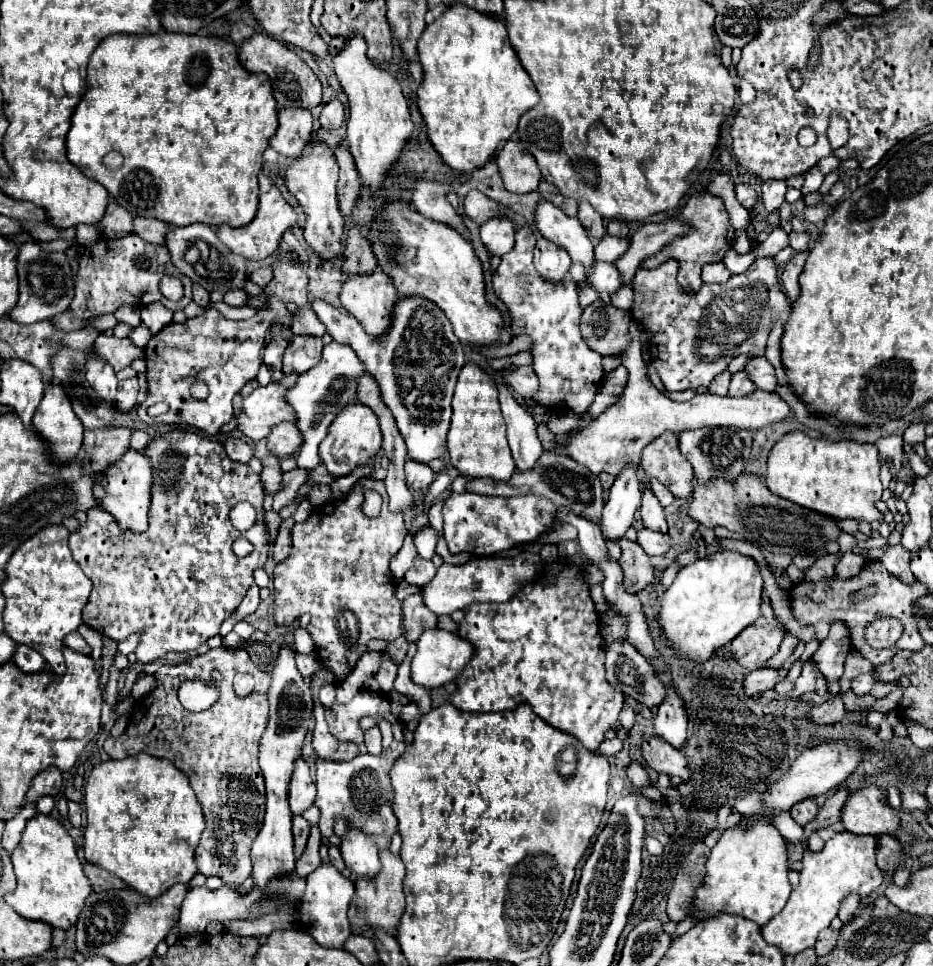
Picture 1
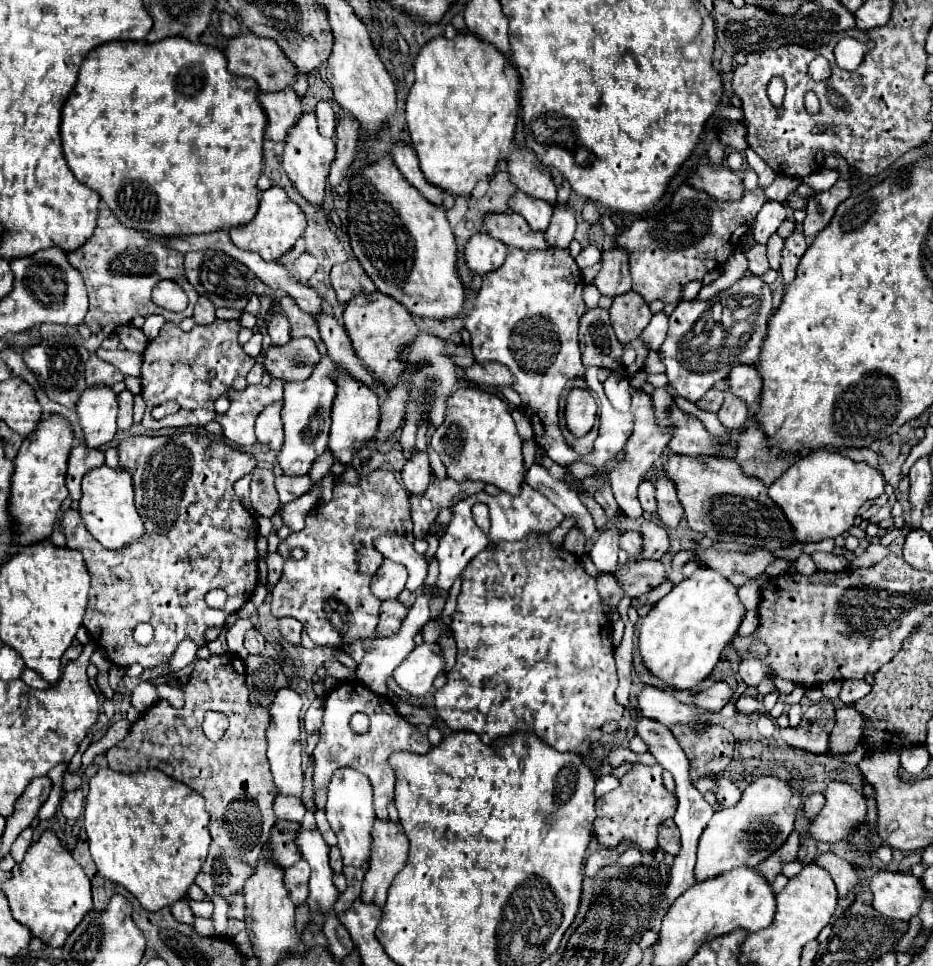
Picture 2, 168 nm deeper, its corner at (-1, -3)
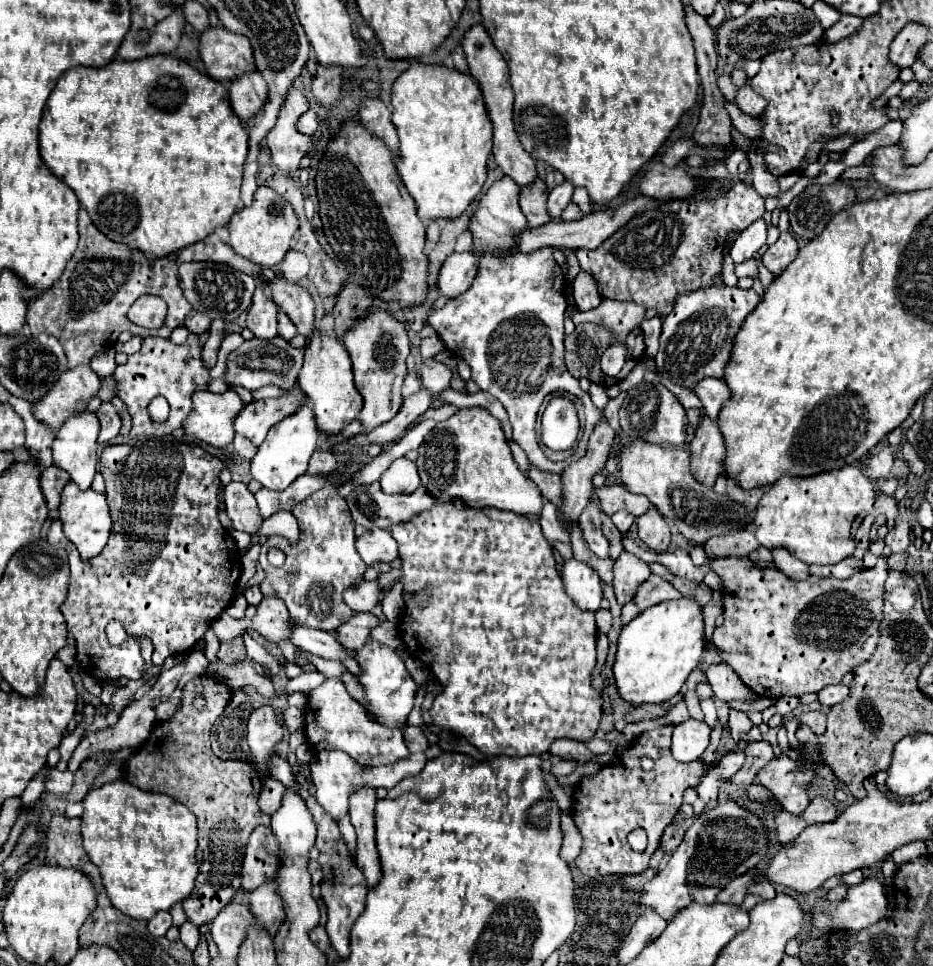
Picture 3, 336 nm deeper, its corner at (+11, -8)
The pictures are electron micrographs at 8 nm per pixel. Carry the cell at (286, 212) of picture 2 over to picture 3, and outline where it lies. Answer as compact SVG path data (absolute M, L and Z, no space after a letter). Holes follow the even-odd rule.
M259 187L253 195L253 203L231 217L227 243L235 253L239 253L241 257L249 259L255 265L275 267L283 261L285 253L291 249L297 227L299 221L295 217L293 207L283 197L279 197L273 189Z

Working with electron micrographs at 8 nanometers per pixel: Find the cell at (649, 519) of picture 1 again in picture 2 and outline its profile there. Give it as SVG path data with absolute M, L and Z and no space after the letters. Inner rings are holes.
M643 522L639 532L643 536L641 558L643 560L659 560L669 548L669 538L667 538L665 528L657 522Z

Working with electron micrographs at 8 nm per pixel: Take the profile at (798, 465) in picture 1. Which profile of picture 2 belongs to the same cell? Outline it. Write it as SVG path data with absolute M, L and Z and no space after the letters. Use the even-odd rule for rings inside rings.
M815 450L799 458L779 480L775 480L769 486L769 496L771 500L775 500L775 504L779 504L779 508L783 508L783 514L787 516L787 522L791 524L791 530L795 532L795 540L805 542L805 544L841 536L853 526L857 510L867 500L879 498L883 492L885 492L885 480L875 468L871 468L865 462L853 462L851 458L841 456L839 452L827 452L827 450Z

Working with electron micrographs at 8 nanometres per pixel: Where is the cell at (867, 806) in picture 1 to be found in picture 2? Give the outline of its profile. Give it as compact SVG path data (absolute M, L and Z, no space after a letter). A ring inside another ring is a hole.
M831 782L825 790L823 810L819 812L819 816L809 820L809 836L813 840L819 840L819 842L839 842L843 838L849 838L853 828L857 824L863 824L865 818L867 818L865 796L857 790L853 790L853 786L849 786L845 782Z

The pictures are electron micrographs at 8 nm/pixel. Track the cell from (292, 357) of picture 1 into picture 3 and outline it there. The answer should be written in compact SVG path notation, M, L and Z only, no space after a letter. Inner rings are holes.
M273 337L273 339L251 339L245 341L239 349L229 353L227 359L227 385L241 385L245 389L261 389L265 385L275 385L281 389L293 389L297 385L299 371L303 367L303 351L295 349L289 341L283 337Z

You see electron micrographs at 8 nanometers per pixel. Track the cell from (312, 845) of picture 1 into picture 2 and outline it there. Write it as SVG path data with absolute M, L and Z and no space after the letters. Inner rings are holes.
M299 860L297 864L293 864L291 868L285 870L283 874L283 882L285 882L285 888L293 900L295 906L301 906L305 904L307 896L309 896L309 864L305 860Z

